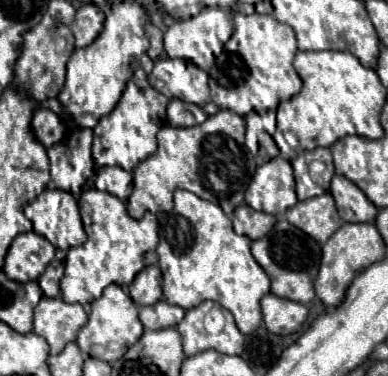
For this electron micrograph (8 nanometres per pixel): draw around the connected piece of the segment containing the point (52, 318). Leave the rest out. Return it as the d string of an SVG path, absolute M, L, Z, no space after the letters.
M43 296L35 306L33 332L43 336L51 354L59 354L67 342L73 342L77 330L85 326L87 312L81 304L67 304L61 298Z

